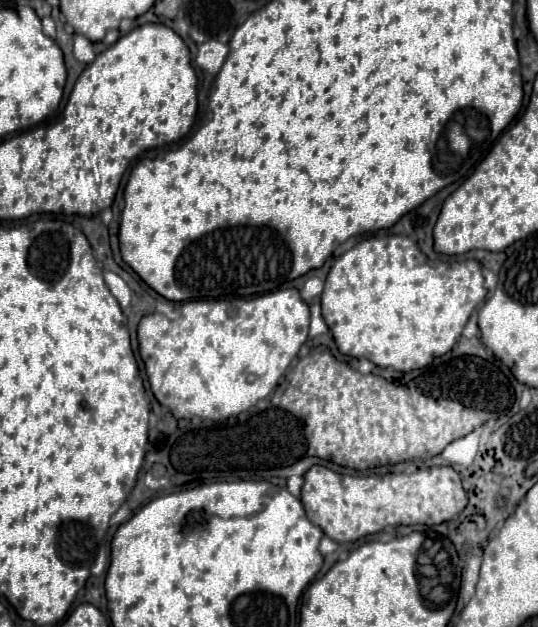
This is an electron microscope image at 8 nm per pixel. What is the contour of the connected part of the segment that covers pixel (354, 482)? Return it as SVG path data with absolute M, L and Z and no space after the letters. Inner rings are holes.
M315 465L305 473L301 501L309 521L337 543L351 543L379 533L385 525L439 525L467 507L467 493L453 467L429 467L423 473L423 481L421 473L351 477Z

